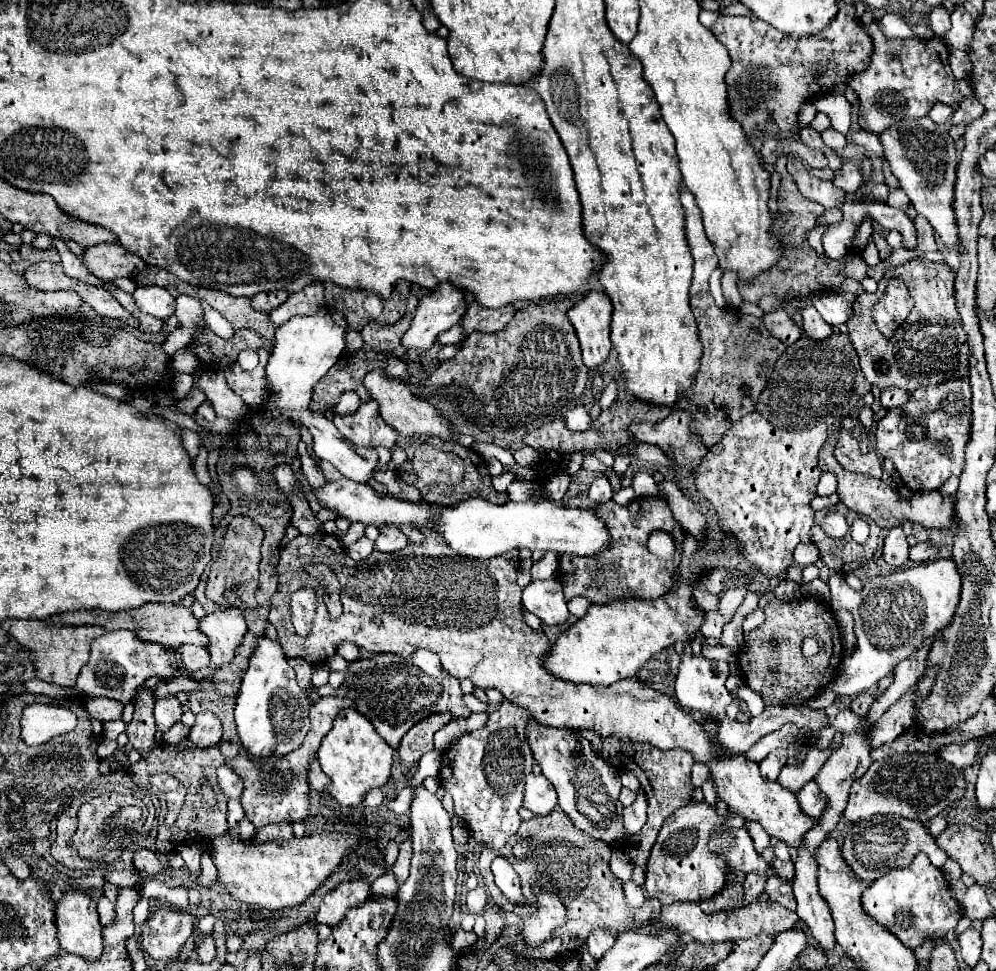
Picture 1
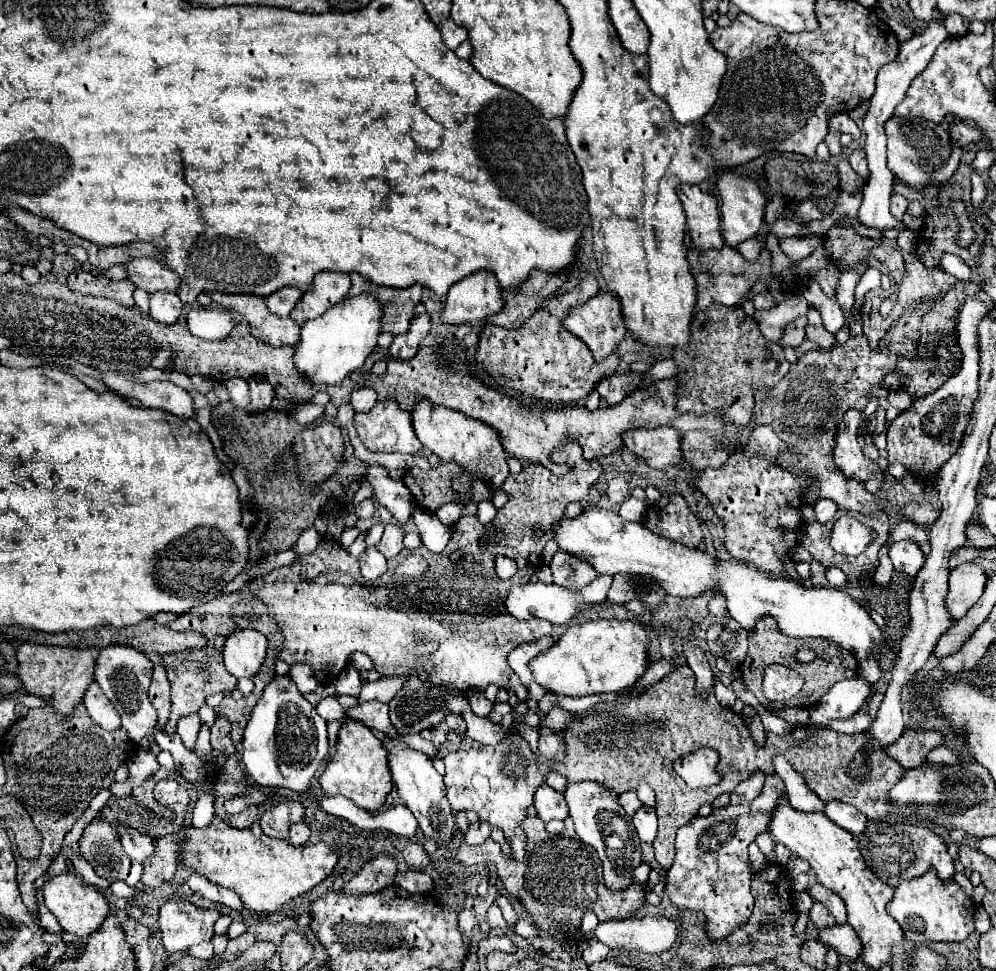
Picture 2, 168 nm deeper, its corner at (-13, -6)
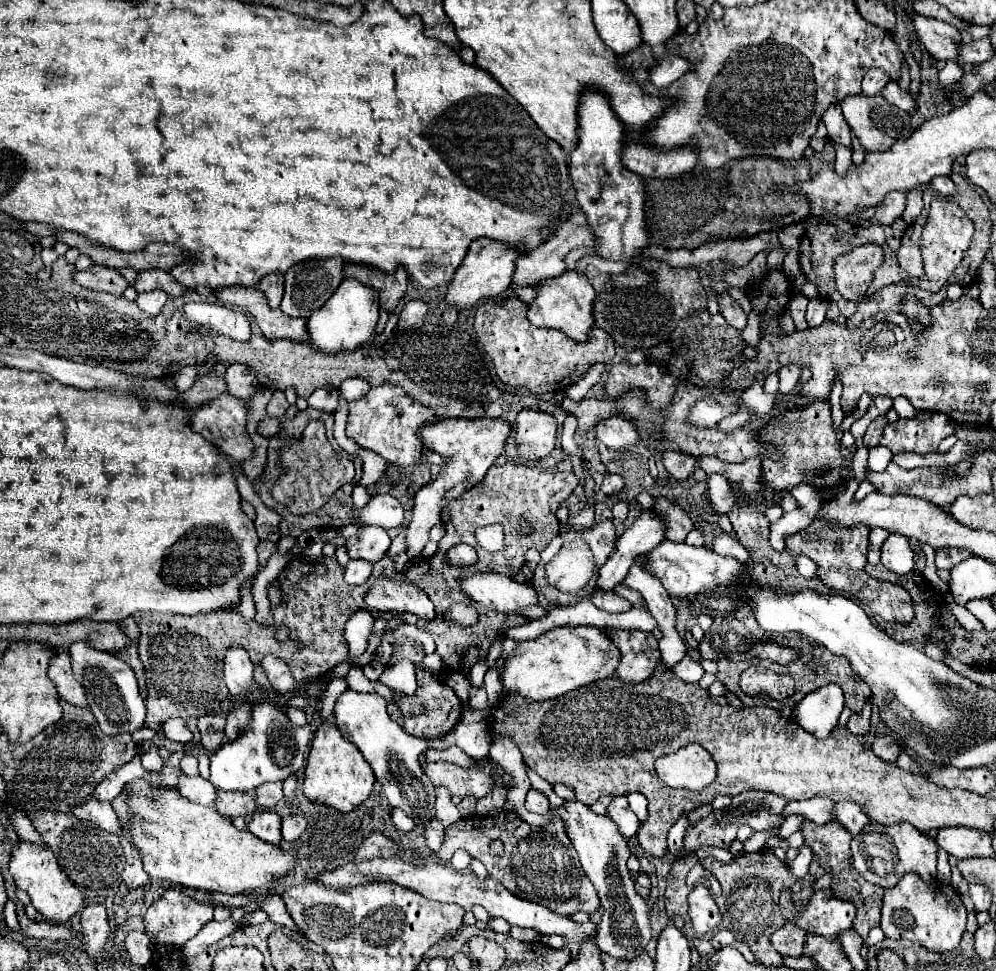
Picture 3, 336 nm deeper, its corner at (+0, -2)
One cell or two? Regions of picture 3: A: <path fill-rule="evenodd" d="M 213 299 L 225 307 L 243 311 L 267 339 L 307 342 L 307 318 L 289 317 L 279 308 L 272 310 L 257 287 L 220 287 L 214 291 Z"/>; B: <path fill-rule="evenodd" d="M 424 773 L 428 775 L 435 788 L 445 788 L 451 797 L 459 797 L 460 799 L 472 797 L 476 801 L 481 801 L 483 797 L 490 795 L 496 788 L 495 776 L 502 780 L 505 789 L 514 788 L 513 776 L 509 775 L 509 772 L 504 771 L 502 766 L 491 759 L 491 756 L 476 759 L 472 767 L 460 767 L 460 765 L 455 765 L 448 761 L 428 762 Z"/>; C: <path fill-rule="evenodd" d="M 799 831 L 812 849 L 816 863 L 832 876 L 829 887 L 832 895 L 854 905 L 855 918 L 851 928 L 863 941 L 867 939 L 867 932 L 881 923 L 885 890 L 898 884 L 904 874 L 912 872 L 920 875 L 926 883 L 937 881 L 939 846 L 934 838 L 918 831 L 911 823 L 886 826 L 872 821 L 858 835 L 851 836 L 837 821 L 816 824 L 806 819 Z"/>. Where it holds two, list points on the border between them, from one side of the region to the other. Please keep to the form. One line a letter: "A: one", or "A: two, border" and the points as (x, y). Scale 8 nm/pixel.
A: one
B: one
C: two, border (852, 836), (850, 840), (852, 866), (869, 882), (878, 884), (884, 890)

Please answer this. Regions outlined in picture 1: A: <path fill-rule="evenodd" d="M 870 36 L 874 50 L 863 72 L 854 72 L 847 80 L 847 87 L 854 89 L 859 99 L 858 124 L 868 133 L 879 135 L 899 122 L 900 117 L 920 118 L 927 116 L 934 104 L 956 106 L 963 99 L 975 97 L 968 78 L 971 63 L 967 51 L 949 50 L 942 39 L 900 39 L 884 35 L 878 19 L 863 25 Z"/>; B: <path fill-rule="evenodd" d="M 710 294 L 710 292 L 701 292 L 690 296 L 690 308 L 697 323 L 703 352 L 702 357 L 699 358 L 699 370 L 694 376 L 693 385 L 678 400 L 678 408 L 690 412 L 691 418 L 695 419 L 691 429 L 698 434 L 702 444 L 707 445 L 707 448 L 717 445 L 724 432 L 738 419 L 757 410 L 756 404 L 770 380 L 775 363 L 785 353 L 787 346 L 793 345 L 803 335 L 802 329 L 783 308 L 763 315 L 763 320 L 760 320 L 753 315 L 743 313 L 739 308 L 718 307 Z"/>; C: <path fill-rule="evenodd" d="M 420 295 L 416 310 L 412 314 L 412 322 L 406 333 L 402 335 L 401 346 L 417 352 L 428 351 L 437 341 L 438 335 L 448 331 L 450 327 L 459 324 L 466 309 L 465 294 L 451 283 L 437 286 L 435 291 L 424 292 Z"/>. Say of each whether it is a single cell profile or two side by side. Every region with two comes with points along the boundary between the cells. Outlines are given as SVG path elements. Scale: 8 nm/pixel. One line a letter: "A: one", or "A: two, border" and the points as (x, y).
A: two, border (949, 50), (948, 64), (952, 74), (958, 79), (967, 79)
B: two, border (763, 320), (762, 323), (768, 330), (787, 345)
C: one

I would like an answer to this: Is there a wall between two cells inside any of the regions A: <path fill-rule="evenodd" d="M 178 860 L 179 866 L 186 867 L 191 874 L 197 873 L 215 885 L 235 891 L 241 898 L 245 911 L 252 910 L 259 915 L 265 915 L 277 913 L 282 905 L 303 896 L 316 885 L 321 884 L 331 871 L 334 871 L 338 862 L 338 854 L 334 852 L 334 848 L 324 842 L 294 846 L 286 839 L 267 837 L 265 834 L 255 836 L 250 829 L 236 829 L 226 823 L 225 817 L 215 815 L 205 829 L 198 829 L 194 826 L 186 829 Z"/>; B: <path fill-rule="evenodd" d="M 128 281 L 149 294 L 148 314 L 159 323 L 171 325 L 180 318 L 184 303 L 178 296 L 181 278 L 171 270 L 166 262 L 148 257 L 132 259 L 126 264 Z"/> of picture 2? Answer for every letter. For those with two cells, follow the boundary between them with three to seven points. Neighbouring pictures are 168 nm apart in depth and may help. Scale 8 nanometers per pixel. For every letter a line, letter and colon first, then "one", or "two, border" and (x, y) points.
A: one
B: two, border (177, 292), (156, 290), (149, 294)

